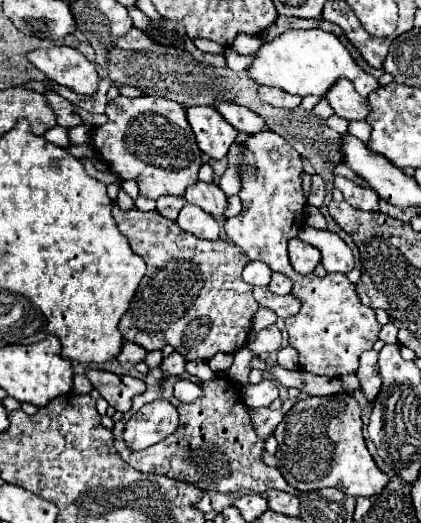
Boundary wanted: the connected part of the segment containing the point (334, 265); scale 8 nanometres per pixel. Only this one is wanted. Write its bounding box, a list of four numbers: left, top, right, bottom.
[298,225,354,273]

